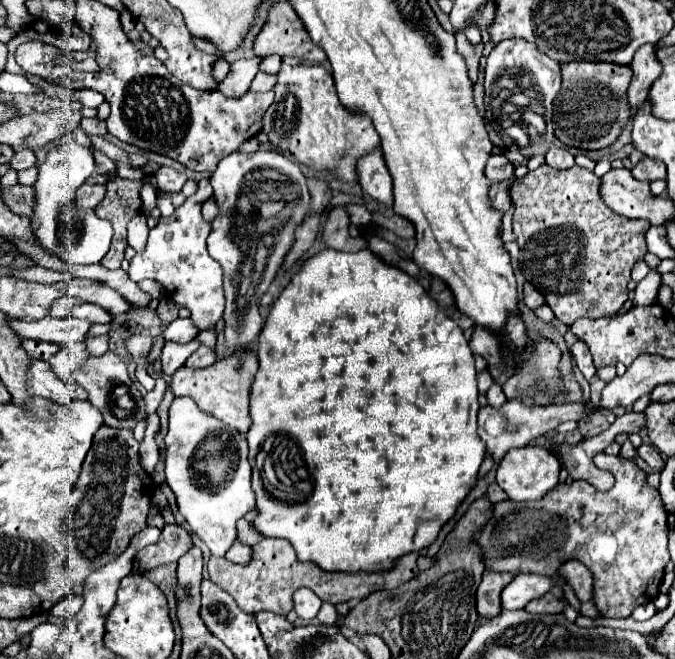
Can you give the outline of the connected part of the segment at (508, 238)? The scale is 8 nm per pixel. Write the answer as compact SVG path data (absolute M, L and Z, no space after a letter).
M511 199L511 208L506 211L502 218L503 234L502 240L504 243L516 241L516 236L512 230L512 214L514 213L514 201Z

